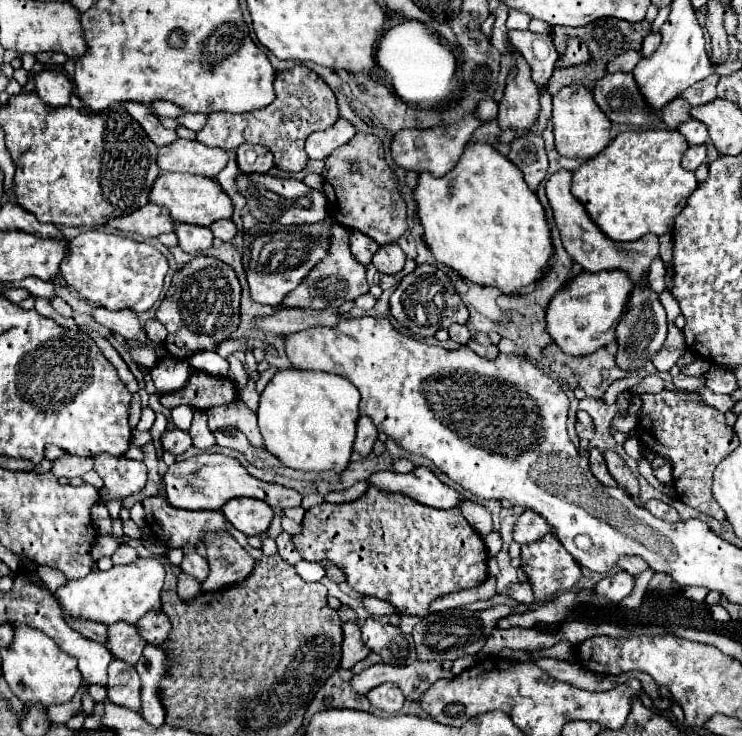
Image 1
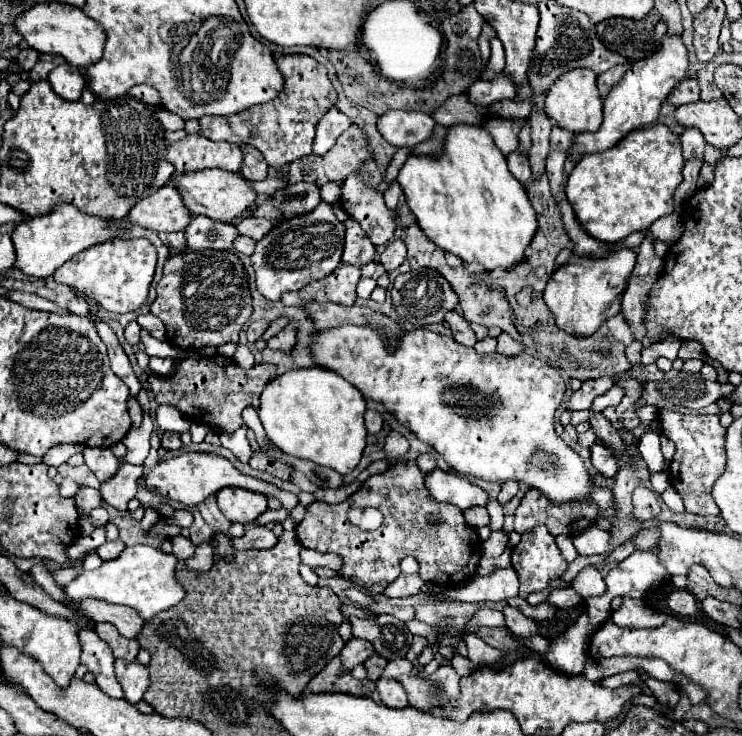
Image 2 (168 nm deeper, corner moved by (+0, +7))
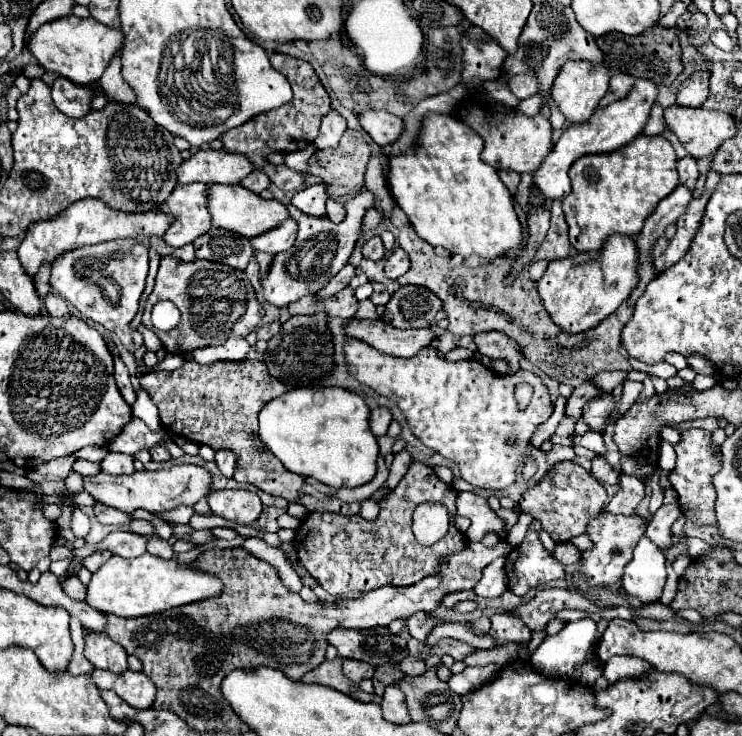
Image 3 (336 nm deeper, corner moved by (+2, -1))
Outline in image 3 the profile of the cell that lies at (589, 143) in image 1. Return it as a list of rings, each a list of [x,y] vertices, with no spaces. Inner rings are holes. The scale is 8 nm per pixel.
[[[571,61],[565,63],[557,75],[557,79],[553,81],[551,87],[551,97],[555,101],[555,105],[559,107],[559,111],[563,113],[563,117],[569,123],[585,123],[591,119],[593,111],[597,109],[601,97],[607,93],[609,87],[609,69],[603,65],[593,65],[593,63],[585,63],[585,61]]]

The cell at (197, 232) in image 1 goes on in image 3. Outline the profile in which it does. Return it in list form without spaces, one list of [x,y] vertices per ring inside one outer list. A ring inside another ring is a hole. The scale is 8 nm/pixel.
[[[211,227],[207,235],[195,239],[193,247],[197,259],[227,263],[235,269],[245,269],[249,259],[253,257],[253,247],[247,237],[217,227]]]

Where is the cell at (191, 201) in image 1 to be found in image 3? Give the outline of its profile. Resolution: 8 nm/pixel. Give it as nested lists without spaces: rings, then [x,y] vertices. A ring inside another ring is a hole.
[[[209,183],[207,185],[207,209],[211,211],[213,227],[221,227],[227,231],[235,231],[243,237],[255,237],[263,231],[269,231],[277,227],[281,221],[289,217],[287,207],[275,199],[267,201],[257,193],[247,191],[243,185],[221,185],[221,183]]]

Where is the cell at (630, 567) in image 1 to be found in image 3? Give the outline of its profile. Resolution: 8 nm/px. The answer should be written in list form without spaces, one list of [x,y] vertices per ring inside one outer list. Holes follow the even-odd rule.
[[[559,543],[553,551],[553,557],[563,565],[573,565],[579,561],[579,549],[573,543]]]

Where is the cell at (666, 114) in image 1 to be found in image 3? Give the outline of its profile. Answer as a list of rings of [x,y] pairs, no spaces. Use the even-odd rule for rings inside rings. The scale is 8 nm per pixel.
[[[695,71],[677,93],[677,105],[701,107],[709,95],[709,71]]]

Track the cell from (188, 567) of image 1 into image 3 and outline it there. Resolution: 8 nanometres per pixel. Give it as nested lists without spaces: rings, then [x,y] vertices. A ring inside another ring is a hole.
[[[151,539],[151,541],[147,543],[147,551],[149,551],[151,555],[161,557],[161,559],[175,559],[175,553],[173,553],[171,545],[169,545],[167,541],[163,541],[163,539]]]

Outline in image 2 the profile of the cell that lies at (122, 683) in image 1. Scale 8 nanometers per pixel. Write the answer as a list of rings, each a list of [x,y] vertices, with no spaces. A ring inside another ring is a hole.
[[[121,659],[115,661],[115,675],[125,691],[125,699],[129,703],[137,703],[143,699],[145,689],[149,689],[149,671],[141,663],[125,663]]]

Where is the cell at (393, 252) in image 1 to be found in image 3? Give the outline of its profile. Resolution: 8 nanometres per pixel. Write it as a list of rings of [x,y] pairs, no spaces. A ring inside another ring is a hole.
[[[397,247],[385,257],[385,275],[389,279],[401,277],[407,269],[409,269],[409,257],[407,257],[407,253],[403,249]]]

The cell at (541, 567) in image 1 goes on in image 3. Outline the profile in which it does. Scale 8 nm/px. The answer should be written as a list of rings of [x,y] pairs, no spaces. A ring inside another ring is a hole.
[[[533,521],[519,547],[515,547],[505,559],[505,571],[509,589],[523,597],[531,589],[537,589],[553,579],[565,577],[565,565],[561,565],[539,541],[541,523]]]

